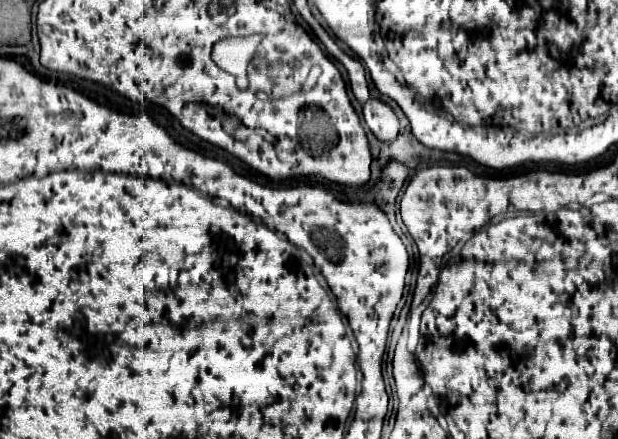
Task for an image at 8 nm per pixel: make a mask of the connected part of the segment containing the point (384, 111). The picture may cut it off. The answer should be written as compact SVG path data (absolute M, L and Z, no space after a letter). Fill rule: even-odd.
M369 98L363 104L363 118L369 130L383 140L393 140L399 132L399 120L393 108L377 98Z

